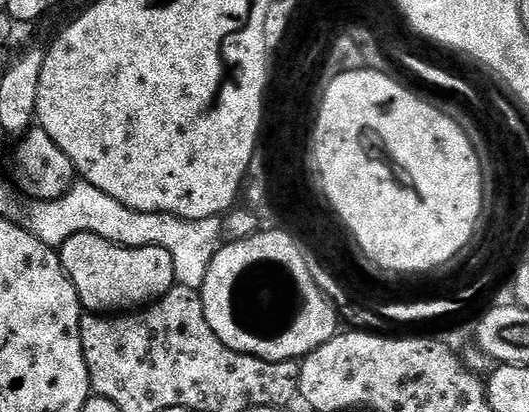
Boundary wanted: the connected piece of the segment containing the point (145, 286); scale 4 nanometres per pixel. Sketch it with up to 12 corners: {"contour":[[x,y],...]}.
{"contour":[[93,233],[58,252],[92,315],[139,310],[176,284],[170,251]]}

